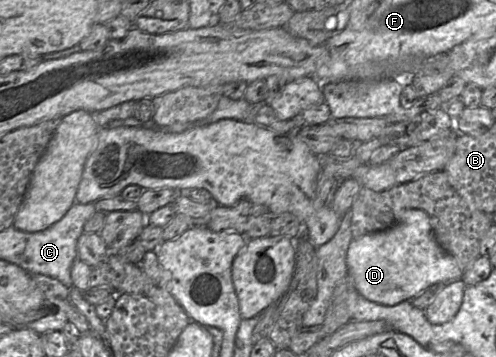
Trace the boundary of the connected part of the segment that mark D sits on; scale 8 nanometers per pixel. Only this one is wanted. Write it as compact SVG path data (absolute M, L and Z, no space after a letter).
M407 209L394 226L354 238L348 247L346 263L349 279L358 293L369 301L394 306L411 301L427 288L461 280L463 271L432 233L430 218L420 209Z

